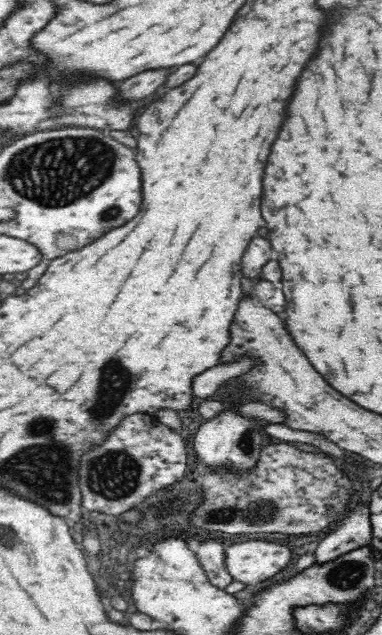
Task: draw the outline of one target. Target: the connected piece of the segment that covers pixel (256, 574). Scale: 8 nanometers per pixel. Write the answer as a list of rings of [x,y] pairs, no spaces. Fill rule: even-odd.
[[[245,541],[235,543],[225,549],[225,565],[234,581],[241,583],[259,583],[275,573],[291,561],[291,549],[269,543],[269,541]]]

